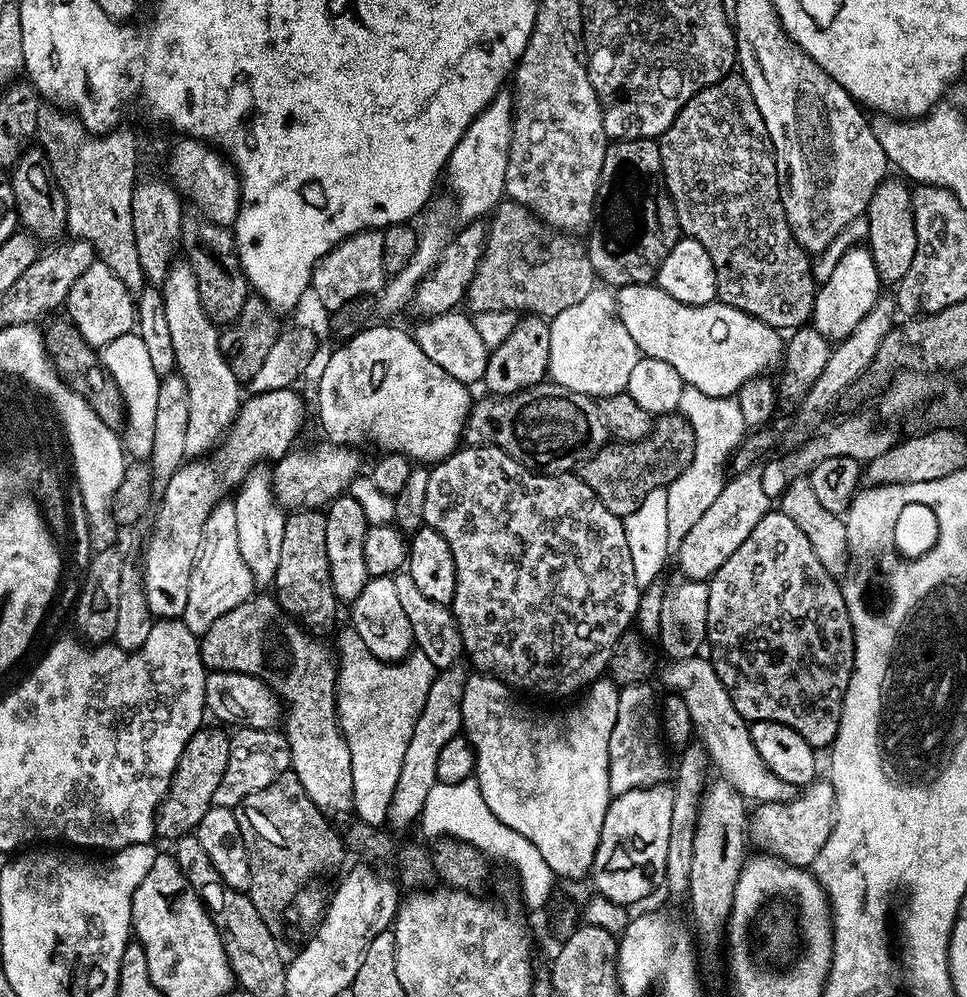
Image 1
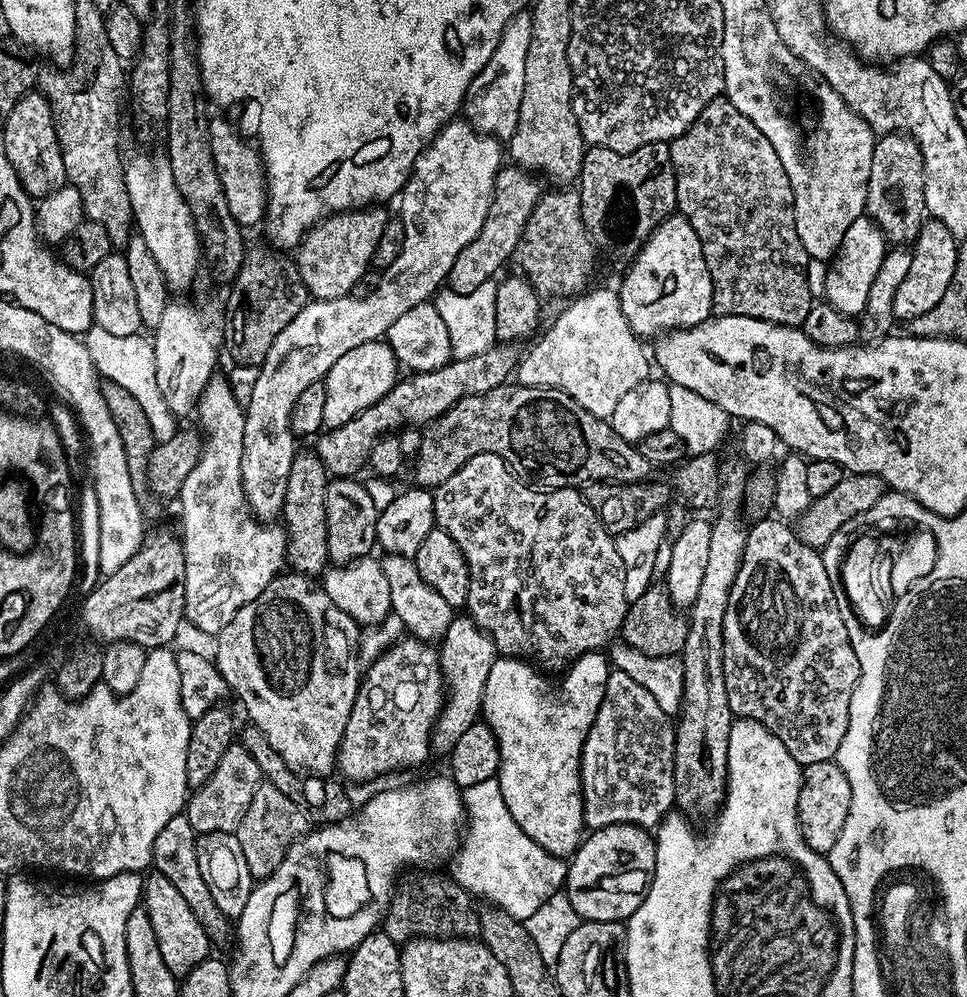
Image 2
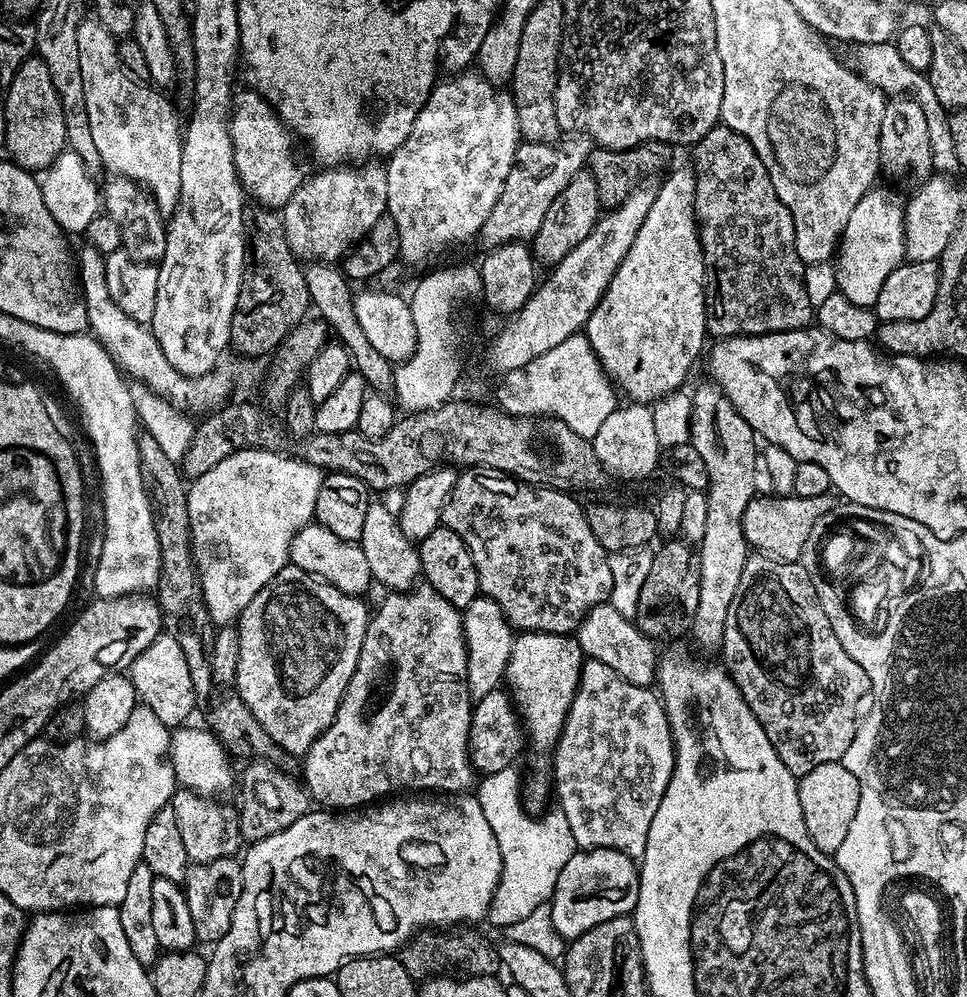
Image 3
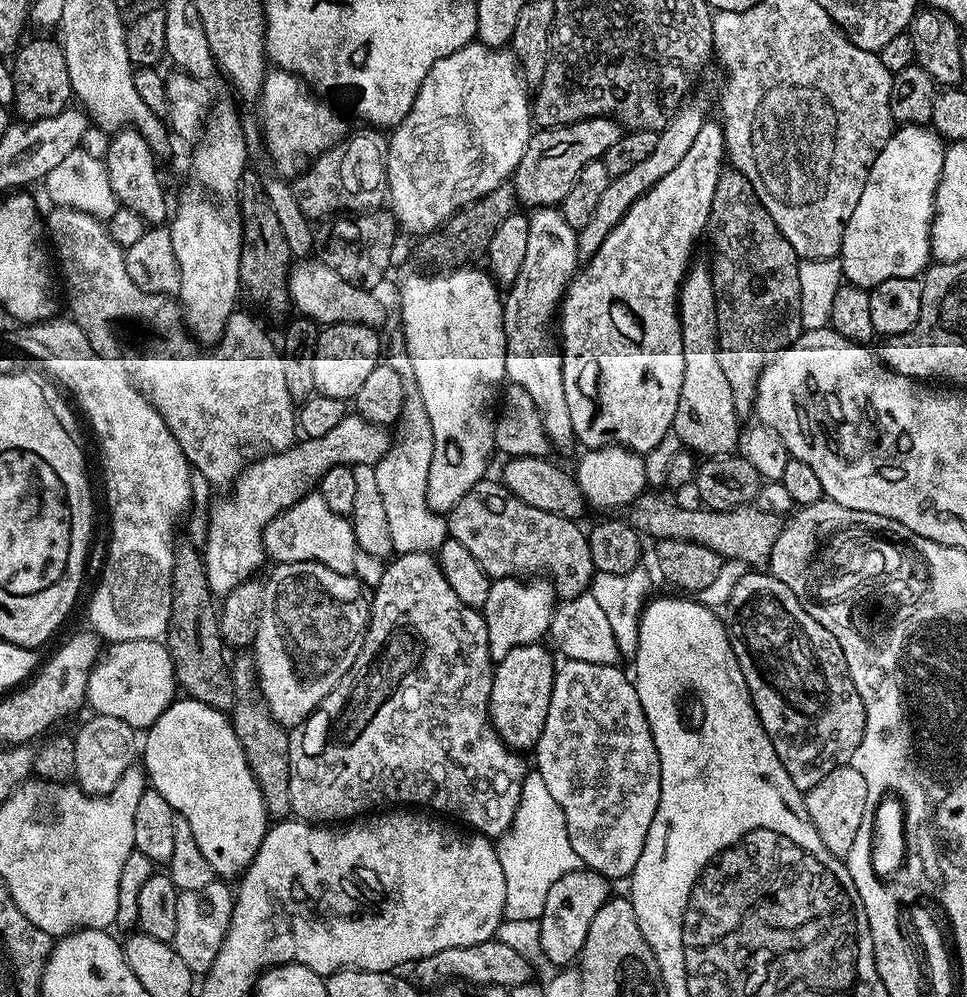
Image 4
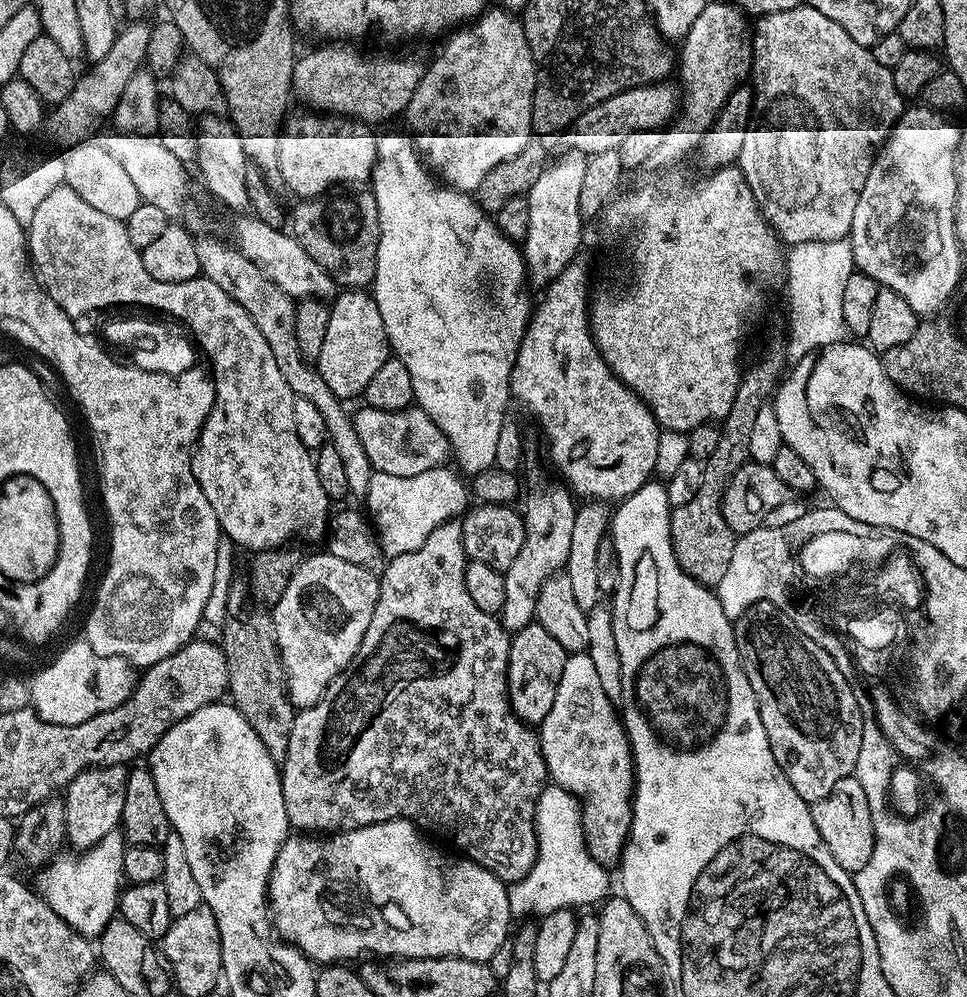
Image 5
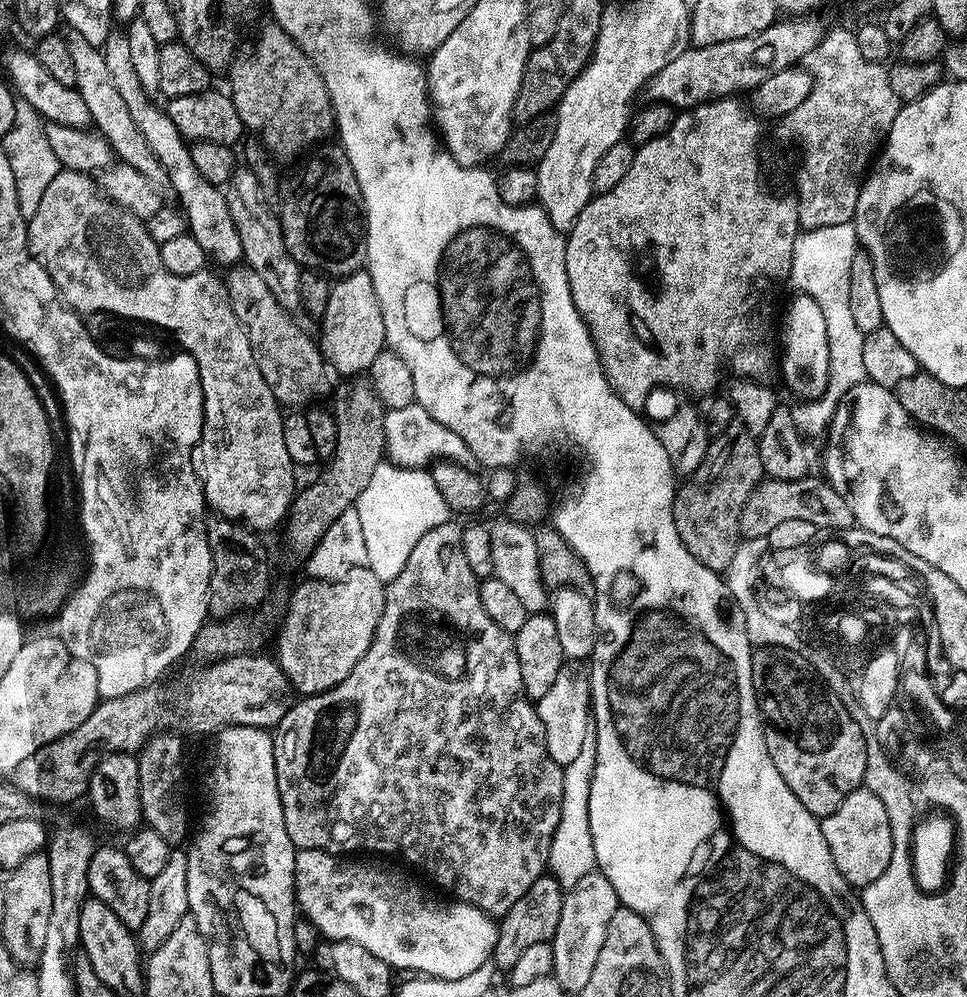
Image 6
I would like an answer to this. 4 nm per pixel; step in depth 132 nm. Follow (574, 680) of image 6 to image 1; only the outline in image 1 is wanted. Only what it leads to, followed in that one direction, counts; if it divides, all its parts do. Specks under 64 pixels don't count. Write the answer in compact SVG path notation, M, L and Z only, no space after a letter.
M651 683L625 684L618 698L618 722L610 734L610 790L613 796L626 794L626 790L659 784L668 772L664 757L666 740L662 735L662 712L656 709L656 692Z

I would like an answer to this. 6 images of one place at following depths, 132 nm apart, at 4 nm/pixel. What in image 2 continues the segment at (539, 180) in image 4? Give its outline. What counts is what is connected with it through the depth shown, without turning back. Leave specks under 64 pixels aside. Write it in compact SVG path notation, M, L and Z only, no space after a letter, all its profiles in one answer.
M501 167L496 176L490 210L486 210L486 222L482 222L482 230L478 230L474 242L470 242L470 246L466 246L466 250L462 250L458 258L454 258L454 266L446 281L449 289L458 294L470 294L482 283L493 279L497 275L495 272L507 260L509 263L515 257L518 242L526 230L526 222L542 195L542 187L540 188L539 182L535 179L539 180L527 168Z

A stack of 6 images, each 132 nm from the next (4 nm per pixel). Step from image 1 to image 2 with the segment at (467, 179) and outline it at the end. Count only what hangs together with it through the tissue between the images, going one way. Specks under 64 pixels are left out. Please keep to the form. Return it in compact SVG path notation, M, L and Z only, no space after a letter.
M519 12L504 27L504 36L494 46L490 62L478 70L474 82L470 82L468 93L462 105L463 119L467 120L477 132L495 136L501 141L511 141L518 126L518 114L522 106L522 90L526 86L526 54L530 54L530 34L532 33L532 13Z

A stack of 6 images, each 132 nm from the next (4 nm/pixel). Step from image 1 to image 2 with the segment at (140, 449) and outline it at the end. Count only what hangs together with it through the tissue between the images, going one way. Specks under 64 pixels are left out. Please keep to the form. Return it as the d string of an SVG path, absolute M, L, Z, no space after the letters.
M95 326L88 329L82 337L88 347L90 358L94 362L97 371L104 380L113 380L122 386L122 390L130 390L134 398L142 406L146 419L150 421L150 430L154 430L154 438L157 442L163 442L171 438L178 430L177 417L172 415L162 398L162 390L158 390L158 378L154 374L154 350L152 341L144 334L135 336L123 336L122 334L109 334Z

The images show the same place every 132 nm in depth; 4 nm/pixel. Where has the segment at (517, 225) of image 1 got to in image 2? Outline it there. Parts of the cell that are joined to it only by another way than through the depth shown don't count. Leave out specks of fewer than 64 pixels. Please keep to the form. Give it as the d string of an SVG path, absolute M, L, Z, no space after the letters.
M564 186L560 192L545 191L526 222L526 230L516 247L514 264L524 279L530 281L540 297L572 298L585 287L592 272L592 259L598 256L582 222L580 194L575 187Z

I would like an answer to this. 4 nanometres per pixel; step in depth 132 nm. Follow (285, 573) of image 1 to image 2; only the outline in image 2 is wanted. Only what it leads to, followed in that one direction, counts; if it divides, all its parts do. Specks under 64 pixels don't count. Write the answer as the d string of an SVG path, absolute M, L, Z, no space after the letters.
M297 451L290 466L290 478L286 478L282 527L288 536L286 560L291 571L309 578L319 577L330 564L326 542L326 490L329 479L330 473L315 451Z

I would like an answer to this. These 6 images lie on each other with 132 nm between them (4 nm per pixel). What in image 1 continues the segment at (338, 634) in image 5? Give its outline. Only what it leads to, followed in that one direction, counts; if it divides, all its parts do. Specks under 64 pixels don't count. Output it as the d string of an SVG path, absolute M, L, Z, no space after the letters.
M253 595L252 599L244 604L234 606L222 618L215 620L199 637L200 657L205 669L218 672L241 672L257 676L263 680L281 701L286 705L286 715L282 720L282 731L288 738L291 771L302 782L302 788L329 818L344 816L353 811L355 804L355 778L352 774L352 754L350 746L344 741L340 731L340 717L336 708L336 672L333 653L327 652L311 631L305 630L292 616L280 607L271 595Z

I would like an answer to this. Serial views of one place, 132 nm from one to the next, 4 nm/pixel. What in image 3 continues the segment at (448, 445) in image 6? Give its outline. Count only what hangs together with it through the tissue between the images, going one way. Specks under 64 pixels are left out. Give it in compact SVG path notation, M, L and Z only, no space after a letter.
M247 448L222 458L214 470L195 477L188 484L190 510L190 538L192 557L200 576L202 595L213 625L228 626L239 617L245 606L289 564L290 542L299 528L313 523L318 502L318 490L325 473L318 466L293 458L284 452L271 452L261 448Z

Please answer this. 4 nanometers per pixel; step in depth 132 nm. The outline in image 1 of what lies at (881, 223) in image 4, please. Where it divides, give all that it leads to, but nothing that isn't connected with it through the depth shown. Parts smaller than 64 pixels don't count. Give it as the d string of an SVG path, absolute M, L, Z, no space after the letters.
M849 247L838 262L834 274L830 274L830 278L823 280L817 287L811 323L823 336L828 337L829 341L845 340L860 325L862 318L870 314L874 302L881 294L882 283L868 248Z

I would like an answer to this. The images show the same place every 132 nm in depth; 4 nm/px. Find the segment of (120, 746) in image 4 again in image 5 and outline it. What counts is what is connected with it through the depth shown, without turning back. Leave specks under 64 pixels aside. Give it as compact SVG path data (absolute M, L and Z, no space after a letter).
M106 764L85 768L82 774L78 774L68 783L62 799L66 810L66 822L68 823L66 840L69 845L72 843L74 847L80 848L79 850L87 850L93 848L102 838L106 838L106 834L120 828L122 806L126 802L126 778L128 774L129 769L123 764Z

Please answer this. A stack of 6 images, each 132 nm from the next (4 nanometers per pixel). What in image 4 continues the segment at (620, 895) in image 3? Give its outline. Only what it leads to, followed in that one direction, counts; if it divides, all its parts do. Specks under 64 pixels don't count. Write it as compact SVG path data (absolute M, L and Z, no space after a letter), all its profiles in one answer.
M591 870L571 872L550 886L550 894L546 894L546 906L539 918L541 950L545 961L560 964L556 966L568 966L579 957L586 934L590 934L590 922L594 922L594 914L598 914L598 910L602 910L610 898L608 887L609 881Z

